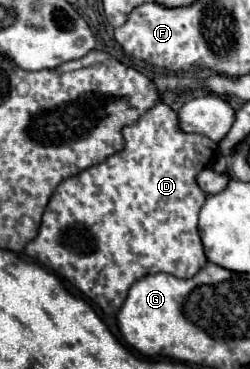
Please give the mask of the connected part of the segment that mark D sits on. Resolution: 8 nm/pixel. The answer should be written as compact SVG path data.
M157 103L135 123L123 127L123 139L123 151L65 179L55 189L45 207L37 237L25 245L29 259L67 279L109 315L121 309L129 287L137 279L159 271L187 279L207 263L197 233L197 215L207 195L195 185L195 173L209 167L219 149L209 137L179 133L175 129L175 111L163 103Z

